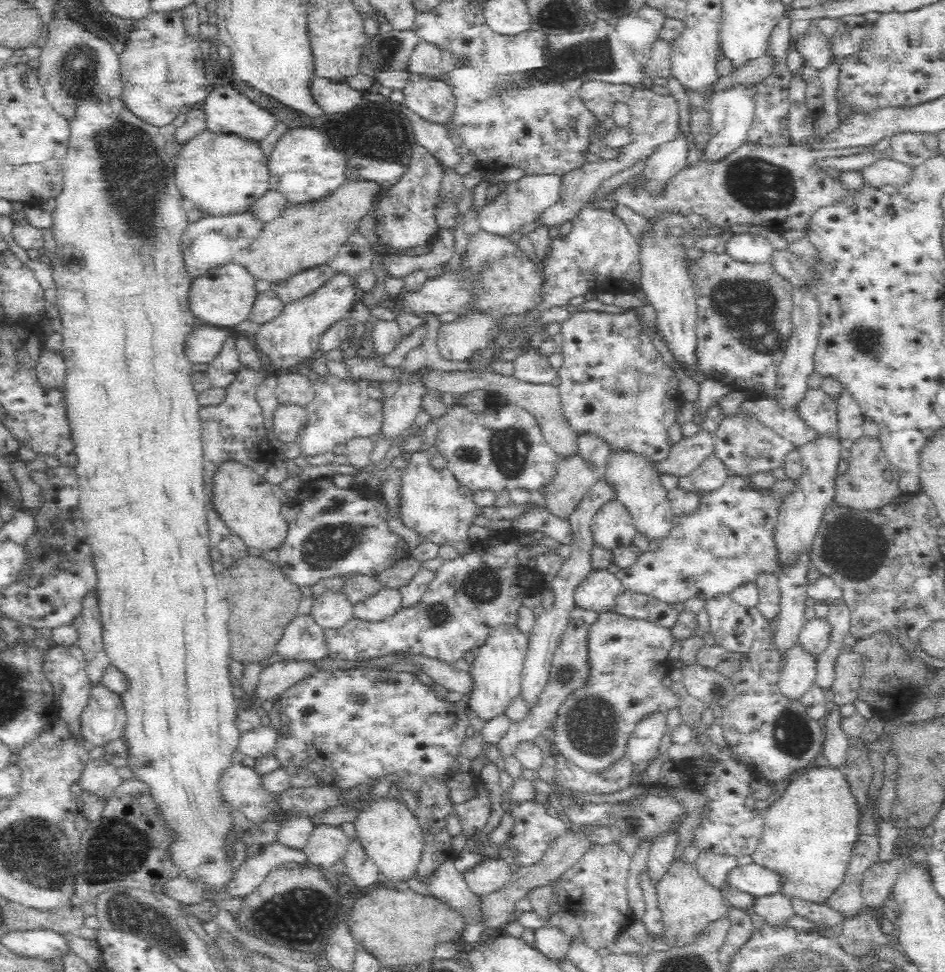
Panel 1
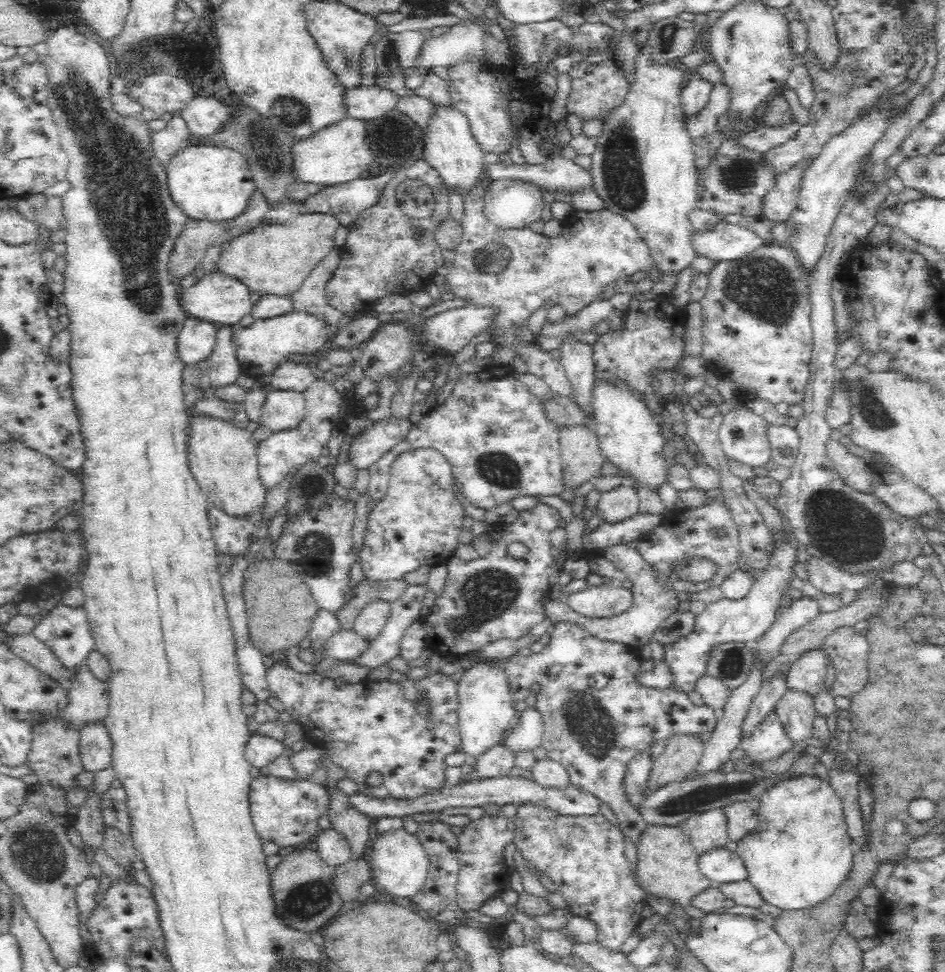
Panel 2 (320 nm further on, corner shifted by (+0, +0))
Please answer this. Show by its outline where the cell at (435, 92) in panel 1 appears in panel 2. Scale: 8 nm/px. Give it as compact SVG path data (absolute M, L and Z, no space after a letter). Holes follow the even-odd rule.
M432 103L431 114L422 134L422 144L423 157L440 173L447 186L457 184L463 191L478 180L484 152L472 135L470 122L462 110L451 103Z

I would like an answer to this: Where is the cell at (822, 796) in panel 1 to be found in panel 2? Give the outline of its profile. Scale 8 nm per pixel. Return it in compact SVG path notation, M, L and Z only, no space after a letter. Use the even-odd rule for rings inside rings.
M802 774L769 786L760 798L760 827L737 842L737 855L745 862L748 880L760 891L768 904L784 910L800 910L826 900L847 880L854 852L851 849L843 802L829 779Z

